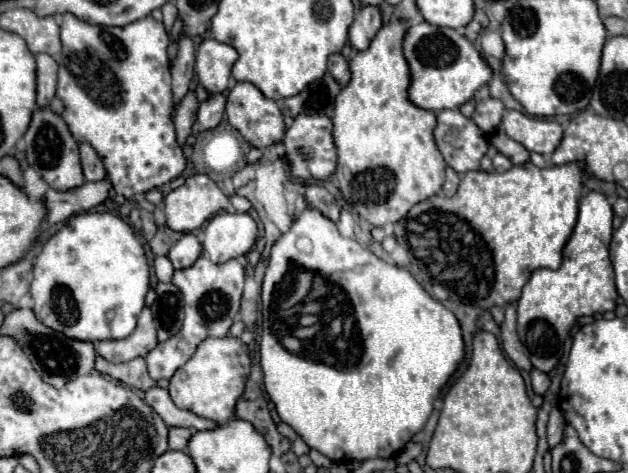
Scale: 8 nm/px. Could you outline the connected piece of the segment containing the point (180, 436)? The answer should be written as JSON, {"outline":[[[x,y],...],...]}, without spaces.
{"outline":[[[170,428],[170,434],[168,434],[170,450],[186,450],[190,438],[192,438],[192,430],[188,430],[188,428]]]}

